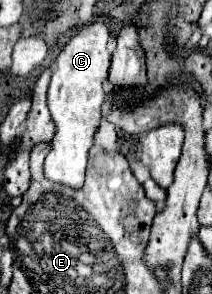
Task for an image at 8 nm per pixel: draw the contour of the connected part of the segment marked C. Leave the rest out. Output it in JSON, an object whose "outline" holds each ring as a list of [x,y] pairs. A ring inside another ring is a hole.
{"outline":[[[101,17],[81,25],[61,49],[47,91],[47,105],[57,125],[57,133],[51,141],[53,149],[45,159],[45,177],[73,189],[83,187],[89,149],[93,145],[93,135],[101,121],[101,105],[105,101],[103,83],[107,79],[111,63],[111,53],[107,49],[109,35],[111,31]]]}

